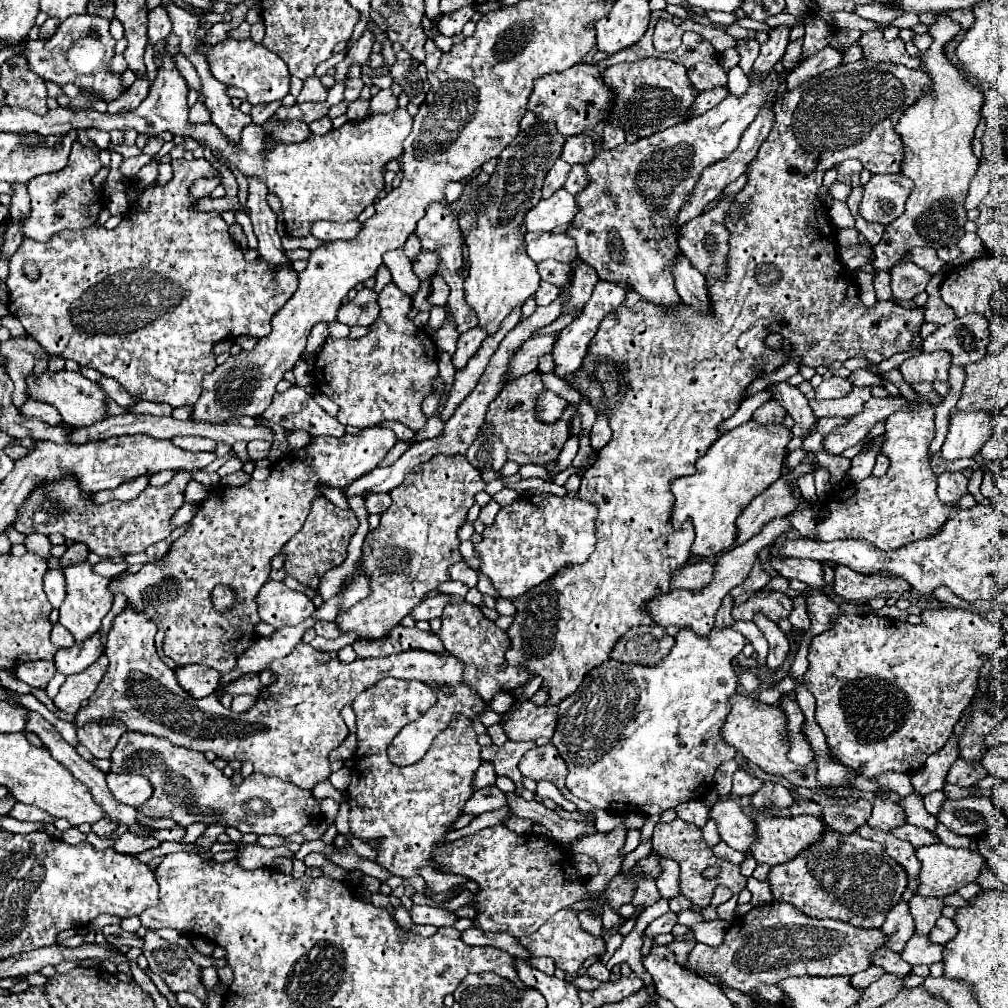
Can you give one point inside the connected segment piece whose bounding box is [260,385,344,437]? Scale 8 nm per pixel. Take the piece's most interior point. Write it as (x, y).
(294, 409)

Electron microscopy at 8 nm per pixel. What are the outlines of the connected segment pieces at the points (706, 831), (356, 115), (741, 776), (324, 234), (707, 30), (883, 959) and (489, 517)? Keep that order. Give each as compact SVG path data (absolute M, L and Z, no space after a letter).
M710 819L706 825L704 825L704 829L702 829L702 835L704 835L704 841L712 847L712 845L716 845L718 841L720 841L720 835L718 835L718 827L716 827L716 821L714 819Z
M360 97L358 101L350 102L348 104L348 119L350 121L358 121L363 119L368 112L370 101Z
M736 771L734 775L732 775L732 793L730 795L734 795L734 797L742 797L742 795L754 795L764 783L762 783L762 779L756 779L756 777L752 777L752 775L748 775L748 773L744 773L744 771Z
M358 219L348 223L334 223L334 221L318 221L312 227L312 235L322 241L338 241L338 239L354 239L362 223Z
M682 19L680 27L682 27L684 31L690 29L690 31L694 31L694 33L702 35L704 39L708 39L718 53L722 53L722 51L726 51L726 49L730 49L730 47L736 47L736 43L738 43L734 37L726 35L724 31L718 31L718 29L712 29L712 27L704 27L704 25L696 23L694 19Z
M882 947L882 949L876 951L876 955L874 955L874 965L882 965L884 971L896 973L896 975L908 975L910 969L912 969L910 963L906 963L906 961L900 957L900 953L890 951L890 949L886 949L886 947Z
M490 501L486 507L482 507L482 511L480 511L480 521L482 521L484 525L490 525L490 523L494 521L494 517L496 517L498 511L500 511L500 505L498 505L496 501Z

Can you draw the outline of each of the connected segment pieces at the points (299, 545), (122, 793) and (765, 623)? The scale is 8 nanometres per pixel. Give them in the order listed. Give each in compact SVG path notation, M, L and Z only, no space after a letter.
M326 497L314 499L314 507L306 517L302 531L298 531L298 535L294 535L282 547L282 555L284 555L282 569L294 579L298 579L304 587L318 591L318 585L324 573L344 563L350 537L356 533L356 529L358 529L358 519L352 511L336 511L336 507Z
M108 773L106 783L108 783L110 793L120 803L126 803L132 807L140 807L152 795L152 787L150 787L150 781L146 777Z
M758 615L758 619L754 619L754 623L758 625L758 629L764 633L764 637L770 643L770 651L768 651L768 669L776 671L776 667L780 667L780 663L786 661L788 653L790 653L790 643L784 631L778 629L776 623L770 623L770 619L766 619L764 615Z

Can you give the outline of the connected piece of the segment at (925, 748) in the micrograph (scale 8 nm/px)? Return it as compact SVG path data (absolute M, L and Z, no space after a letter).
M924 609L920 625L874 613L840 615L830 631L812 639L810 665L804 673L804 685L816 699L816 721L832 753L866 779L876 779L886 771L920 771L926 759L948 741L954 723L976 693L980 667L1002 643L1004 631L1000 623L966 609Z

